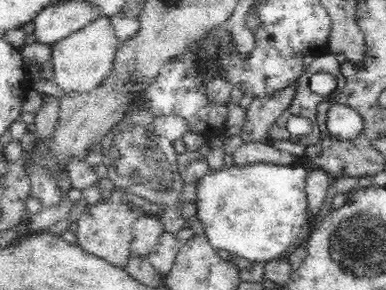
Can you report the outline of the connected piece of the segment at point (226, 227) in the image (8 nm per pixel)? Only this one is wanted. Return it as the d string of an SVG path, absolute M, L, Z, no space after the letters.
M257 163L244 167L210 169L197 181L196 218L214 248L225 249L233 257L265 264L279 260L299 239L303 227L311 222L306 192L309 166Z

